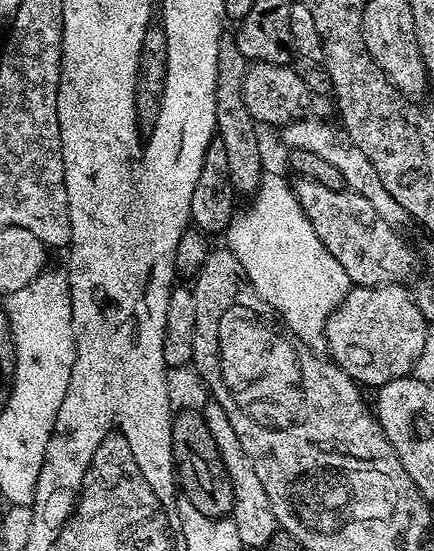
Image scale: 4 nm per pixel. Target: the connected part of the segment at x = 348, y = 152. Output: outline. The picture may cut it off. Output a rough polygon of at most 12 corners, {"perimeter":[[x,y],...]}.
{"perimeter":[[295,119],[287,148],[320,153],[343,184],[391,225],[405,209],[384,189],[372,161],[335,124]]}

